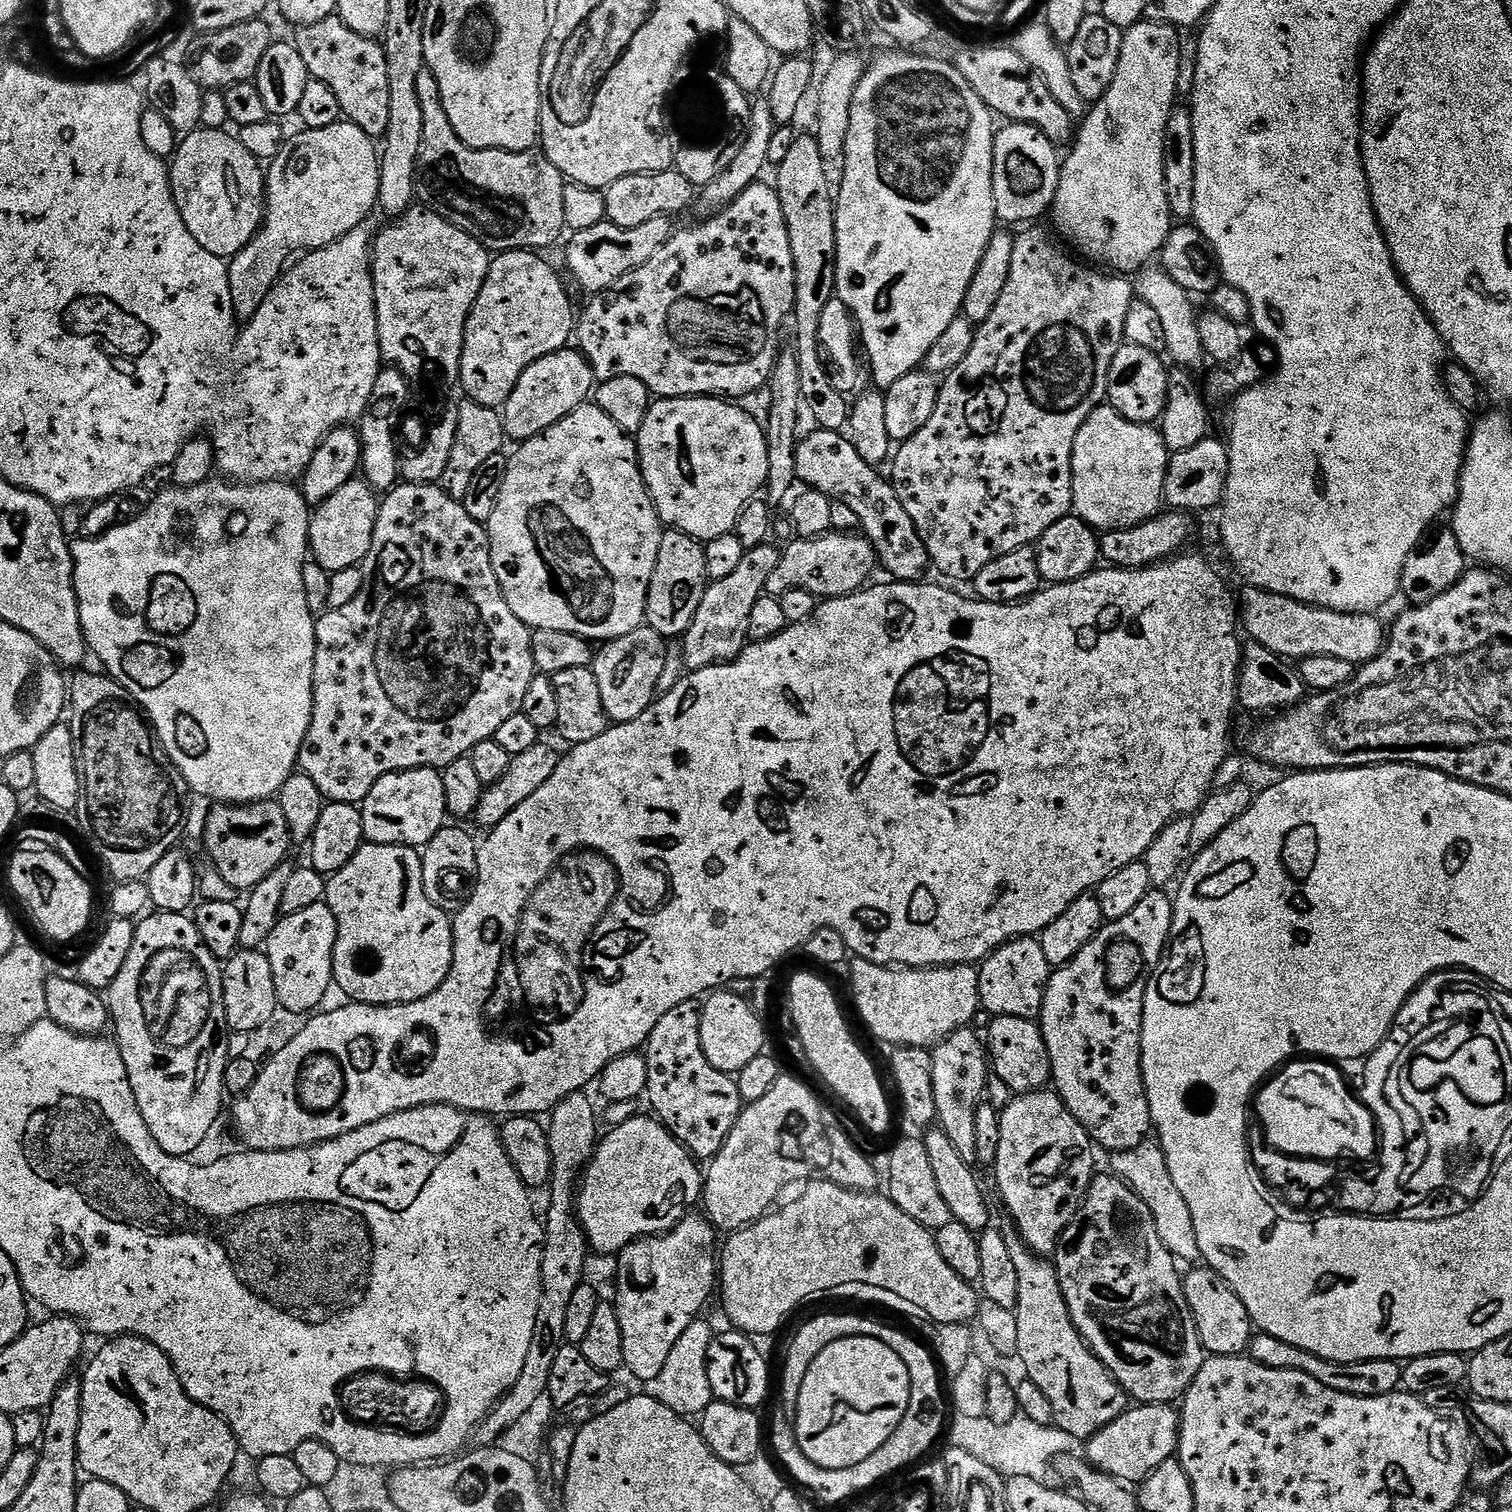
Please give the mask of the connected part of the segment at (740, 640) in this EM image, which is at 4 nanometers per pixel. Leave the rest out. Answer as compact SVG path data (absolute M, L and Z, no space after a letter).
M765 542L745 551L741 564L730 574L730 578L711 581L704 591L702 602L682 637L684 666L688 672L697 672L711 664L723 664L732 660L746 646L746 633L750 609L764 595L766 578L778 566L781 549L772 542Z

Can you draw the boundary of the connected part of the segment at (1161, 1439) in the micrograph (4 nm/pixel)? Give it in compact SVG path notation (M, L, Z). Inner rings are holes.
M1142 1404L1125 1410L1093 1436L1089 1436L1086 1460L1097 1470L1128 1486L1138 1486L1162 1462L1177 1455L1180 1443L1180 1414L1172 1404Z

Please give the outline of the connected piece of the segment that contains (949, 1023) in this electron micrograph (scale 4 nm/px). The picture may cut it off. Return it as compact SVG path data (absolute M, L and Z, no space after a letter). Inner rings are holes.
M853 959L852 1000L864 1024L888 1046L926 1048L940 1044L951 1032L971 1025L981 1011L979 971L971 964L946 968L901 968Z

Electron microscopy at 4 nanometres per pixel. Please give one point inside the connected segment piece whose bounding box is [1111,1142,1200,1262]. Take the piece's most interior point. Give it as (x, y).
(1144, 1170)

